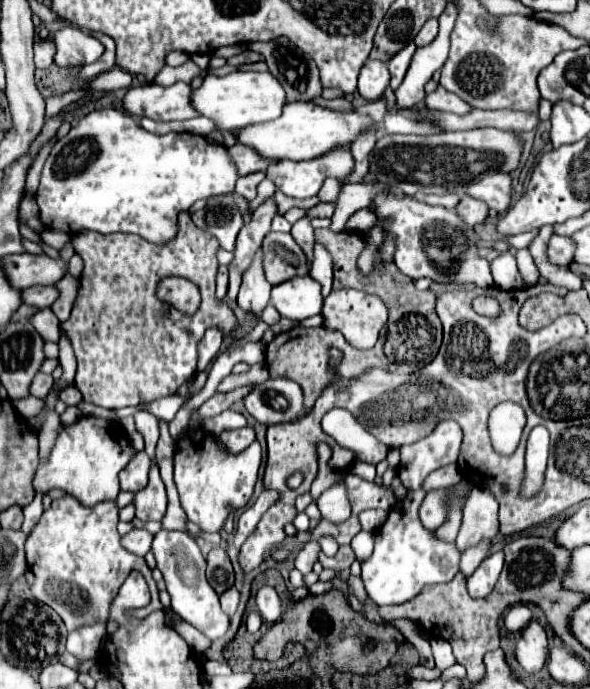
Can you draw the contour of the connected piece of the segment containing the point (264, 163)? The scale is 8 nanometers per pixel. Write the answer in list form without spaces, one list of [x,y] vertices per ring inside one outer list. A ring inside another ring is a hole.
[[[236,143],[234,147],[228,147],[228,153],[232,155],[240,175],[248,175],[248,173],[254,173],[254,171],[266,171],[268,165],[278,163],[274,159],[262,157],[258,151],[254,151],[254,149],[250,149],[248,145],[242,145],[242,143]]]

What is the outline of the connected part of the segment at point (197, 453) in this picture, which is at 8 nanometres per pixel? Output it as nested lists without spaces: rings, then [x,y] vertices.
[[[206,429],[186,431],[176,443],[174,455],[174,481],[186,517],[200,525],[202,533],[218,533],[228,517],[226,505],[232,503],[234,507],[244,507],[248,503],[254,491],[260,461],[262,455],[258,441],[254,441],[242,453],[230,455],[222,453],[222,449],[216,445],[216,439]]]

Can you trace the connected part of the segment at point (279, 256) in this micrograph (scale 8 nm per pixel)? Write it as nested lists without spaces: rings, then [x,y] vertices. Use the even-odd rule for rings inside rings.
[[[270,231],[262,243],[264,249],[264,273],[272,285],[280,285],[294,277],[304,277],[310,273],[306,253],[292,239],[290,233]]]

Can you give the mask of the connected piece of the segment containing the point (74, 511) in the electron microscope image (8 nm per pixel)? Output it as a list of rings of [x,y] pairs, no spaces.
[[[66,495],[52,501],[50,509],[44,511],[38,525],[32,529],[26,541],[28,567],[32,569],[36,581],[32,585],[32,595],[52,607],[68,631],[80,625],[90,625],[94,621],[108,621],[108,607],[112,597],[118,593],[120,585],[130,571],[140,571],[148,581],[152,601],[142,609],[132,611],[134,617],[144,619],[152,611],[162,609],[158,599],[158,587],[152,577],[152,570],[146,561],[120,545],[117,530],[119,509],[114,501],[104,501],[94,507],[84,507],[74,497]]]

